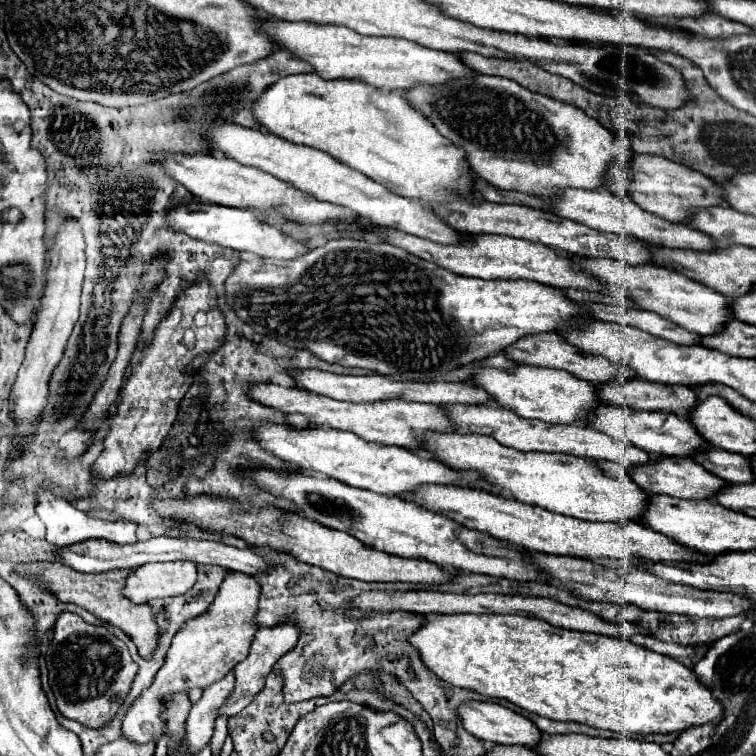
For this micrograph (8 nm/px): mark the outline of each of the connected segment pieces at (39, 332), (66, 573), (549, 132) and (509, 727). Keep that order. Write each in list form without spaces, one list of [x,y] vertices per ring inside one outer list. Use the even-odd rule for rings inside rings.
[[[68,224],[58,232],[56,244],[50,250],[50,260],[52,260],[50,268],[46,270],[46,288],[40,298],[40,308],[36,314],[30,342],[26,346],[26,358],[20,366],[14,390],[10,394],[10,410],[14,412],[14,418],[18,422],[20,438],[34,434],[34,424],[42,408],[46,406],[50,372],[56,368],[58,360],[62,358],[66,340],[78,320],[80,288],[84,280],[86,258],[84,258],[84,240],[74,240],[74,224]]]
[[[28,562],[28,564],[16,564],[14,572],[18,576],[34,576],[40,586],[44,590],[48,590],[50,594],[54,594],[60,602],[72,602],[80,608],[90,610],[96,618],[120,628],[124,634],[128,634],[132,638],[132,642],[138,646],[138,652],[142,652],[142,656],[150,656],[150,652],[154,652],[156,648],[156,624],[154,624],[154,616],[152,610],[148,608],[148,604],[130,604],[130,600],[126,600],[122,596],[122,584],[126,580],[126,576],[130,574],[130,570],[110,570],[110,572],[102,572],[102,574],[84,574],[84,572],[76,572],[60,562]]]
[[[474,72],[472,78],[448,80],[434,86],[418,84],[404,90],[402,96],[406,96],[408,104],[422,112],[444,138],[466,152],[466,162],[476,176],[502,190],[516,190],[538,196],[550,196],[562,188],[594,190],[604,184],[604,170],[608,160],[618,156],[622,156],[622,160],[630,160],[630,154],[634,154],[626,140],[616,142],[616,138],[594,118],[586,116],[584,110],[540,92],[530,92],[528,88],[508,78]]]
[[[462,702],[456,710],[462,726],[476,738],[492,744],[520,744],[532,748],[540,730],[522,714],[494,702]]]

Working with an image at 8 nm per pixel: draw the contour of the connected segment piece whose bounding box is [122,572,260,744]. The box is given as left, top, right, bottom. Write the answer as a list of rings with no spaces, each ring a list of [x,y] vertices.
[[[230,572],[220,592],[216,594],[210,612],[186,622],[182,630],[174,636],[172,646],[166,654],[166,664],[158,670],[152,684],[142,690],[142,694],[128,706],[122,718],[122,736],[136,744],[156,742],[164,736],[166,720],[162,718],[166,710],[166,698],[178,692],[188,692],[192,688],[208,688],[216,680],[222,680],[232,664],[246,658],[250,648],[250,640],[256,632],[256,602],[258,602],[260,586],[258,582],[242,572]]]

